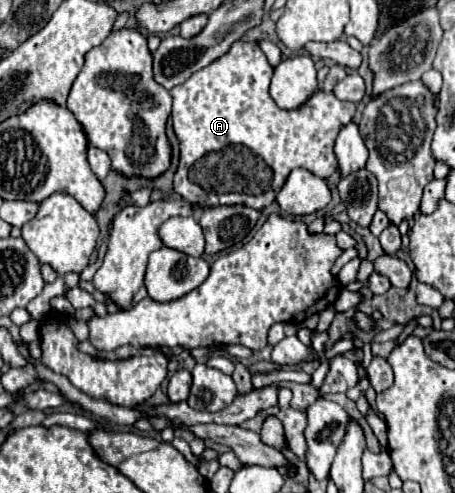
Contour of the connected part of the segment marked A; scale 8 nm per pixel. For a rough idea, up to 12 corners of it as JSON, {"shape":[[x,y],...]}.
{"shape":[[259,43],[171,89],[175,191],[263,209],[323,179],[355,103],[283,111]]}

